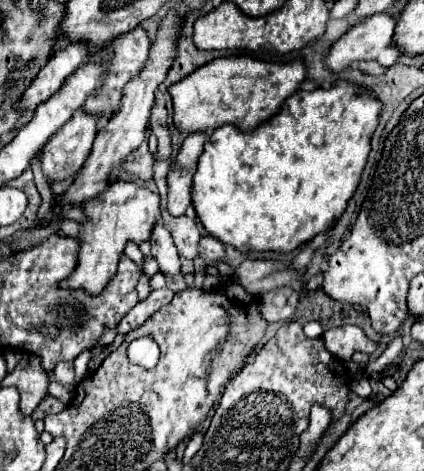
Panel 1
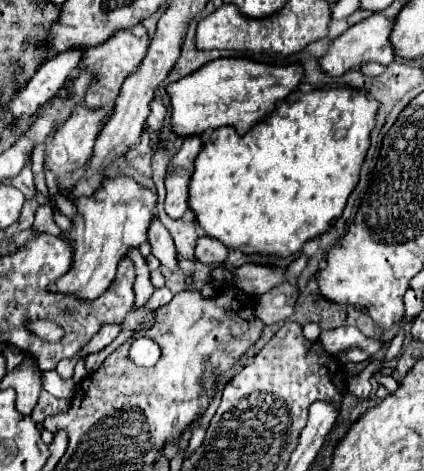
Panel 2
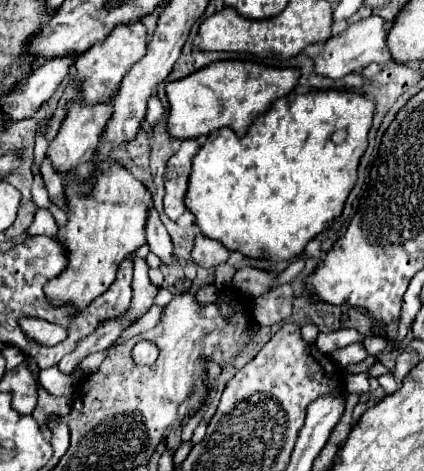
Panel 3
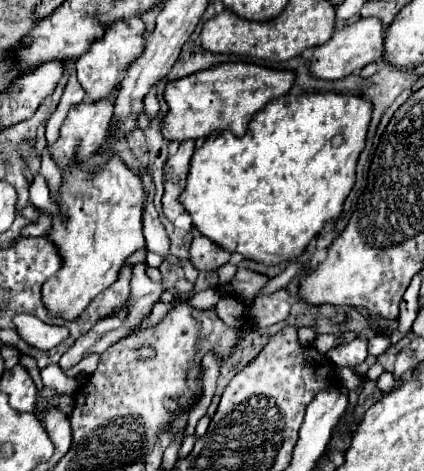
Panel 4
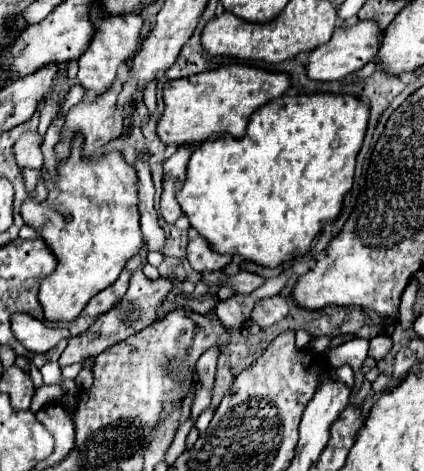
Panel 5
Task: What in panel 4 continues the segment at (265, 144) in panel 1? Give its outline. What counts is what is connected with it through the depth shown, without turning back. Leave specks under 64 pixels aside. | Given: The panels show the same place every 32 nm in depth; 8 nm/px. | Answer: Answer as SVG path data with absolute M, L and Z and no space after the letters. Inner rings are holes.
M310 92L310 94L284 94L276 100L272 100L264 110L256 112L256 116L252 118L246 136L238 138L232 132L220 132L220 134L212 134L204 140L204 144L200 144L190 160L190 172L188 172L188 180L186 186L180 194L180 204L184 206L184 210L192 216L192 224L198 228L198 232L202 236L206 236L208 240L214 240L214 244L230 254L238 252L244 258L250 258L254 262L262 262L268 266L276 266L280 262L288 262L294 258L300 258L304 254L304 250L308 248L310 240L322 232L324 224L330 220L336 220L342 212L344 200L348 196L348 192L354 186L356 180L356 162L358 156L364 148L366 142L366 132L368 132L368 124L370 124L370 116L372 116L372 104L360 96L354 94L336 94L336 92Z

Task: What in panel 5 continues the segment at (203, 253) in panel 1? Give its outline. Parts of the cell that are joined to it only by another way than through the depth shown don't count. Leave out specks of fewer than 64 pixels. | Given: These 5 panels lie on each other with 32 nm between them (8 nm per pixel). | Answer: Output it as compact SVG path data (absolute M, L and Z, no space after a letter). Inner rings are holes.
M200 236L192 238L186 250L186 260L190 262L190 266L196 272L204 272L204 270L222 270L224 266L228 266L232 262L232 256L228 254L216 254L208 242L200 240Z

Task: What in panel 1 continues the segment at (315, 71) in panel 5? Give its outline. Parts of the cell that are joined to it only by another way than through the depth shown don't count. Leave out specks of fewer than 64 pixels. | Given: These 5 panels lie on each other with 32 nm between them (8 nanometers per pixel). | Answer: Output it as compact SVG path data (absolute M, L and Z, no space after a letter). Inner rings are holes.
M376 14L376 16L370 16L368 20L362 20L358 22L356 26L352 26L344 36L340 36L328 50L326 58L324 58L324 66L338 74L342 72L344 68L348 68L352 62L360 62L360 60L376 60L380 62L382 66L392 66L396 62L396 58L400 56L400 50L396 48L392 36L394 36L394 26L396 26L396 20L388 14Z

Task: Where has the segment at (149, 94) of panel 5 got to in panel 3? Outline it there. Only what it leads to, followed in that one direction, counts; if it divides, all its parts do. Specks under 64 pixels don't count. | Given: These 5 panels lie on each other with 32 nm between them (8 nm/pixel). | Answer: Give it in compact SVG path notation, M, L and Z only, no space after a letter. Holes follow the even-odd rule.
M156 92L148 98L148 110L146 110L146 120L150 122L150 124L154 124L154 122L158 122L160 118L162 118L162 114L164 114L164 108L162 108L162 104L160 104L160 100L156 98Z

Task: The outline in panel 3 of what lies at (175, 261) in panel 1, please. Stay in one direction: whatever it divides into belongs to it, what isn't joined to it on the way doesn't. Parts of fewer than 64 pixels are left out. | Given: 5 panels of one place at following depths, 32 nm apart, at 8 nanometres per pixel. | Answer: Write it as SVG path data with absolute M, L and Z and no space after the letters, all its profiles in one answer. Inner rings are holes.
M150 208L148 212L148 226L146 226L146 242L150 246L150 252L154 252L156 256L160 256L160 260L164 264L172 262L172 240L164 228L164 224L158 218L158 212L154 208Z

